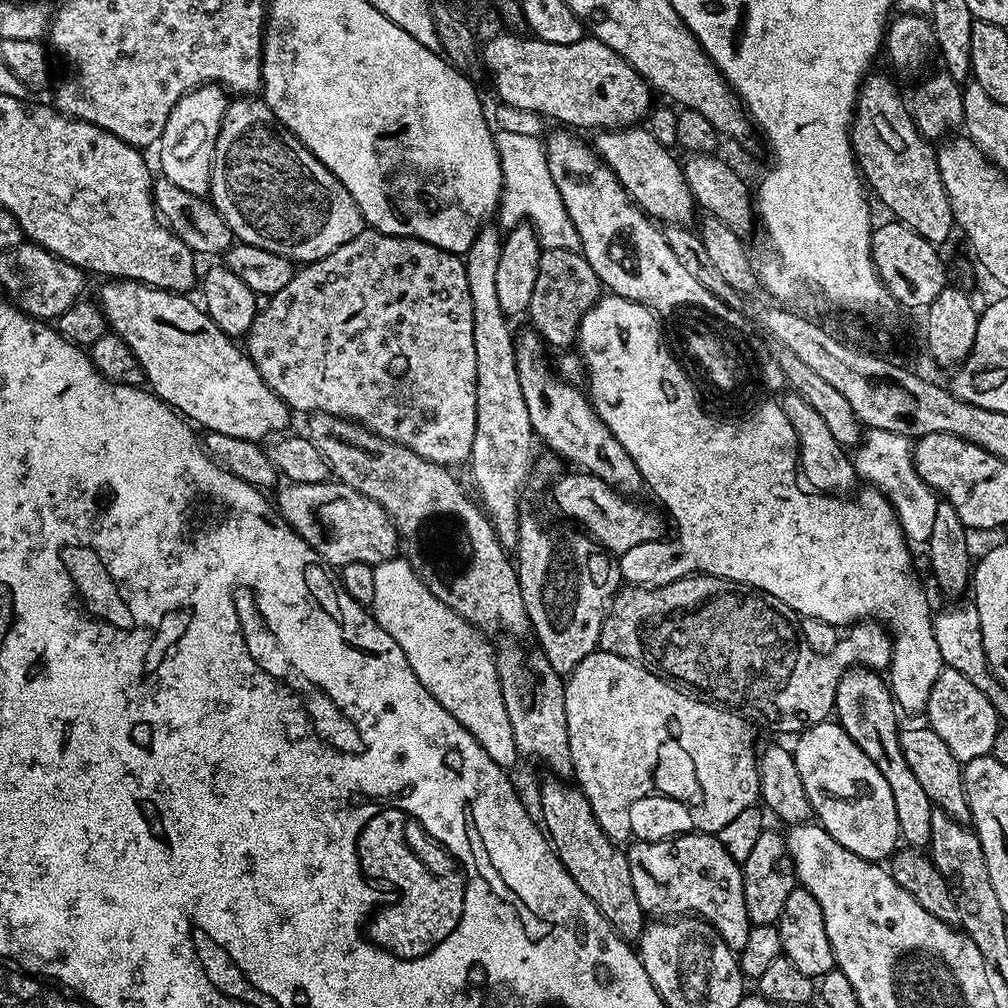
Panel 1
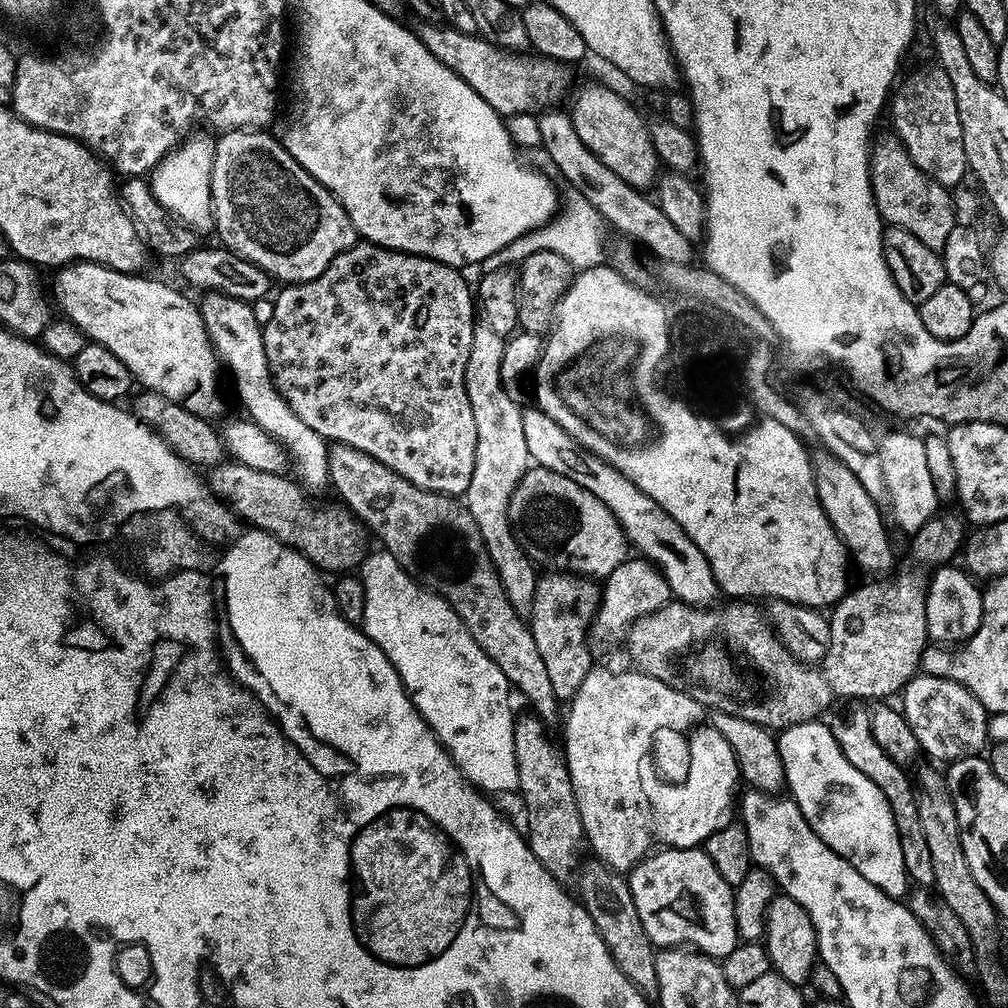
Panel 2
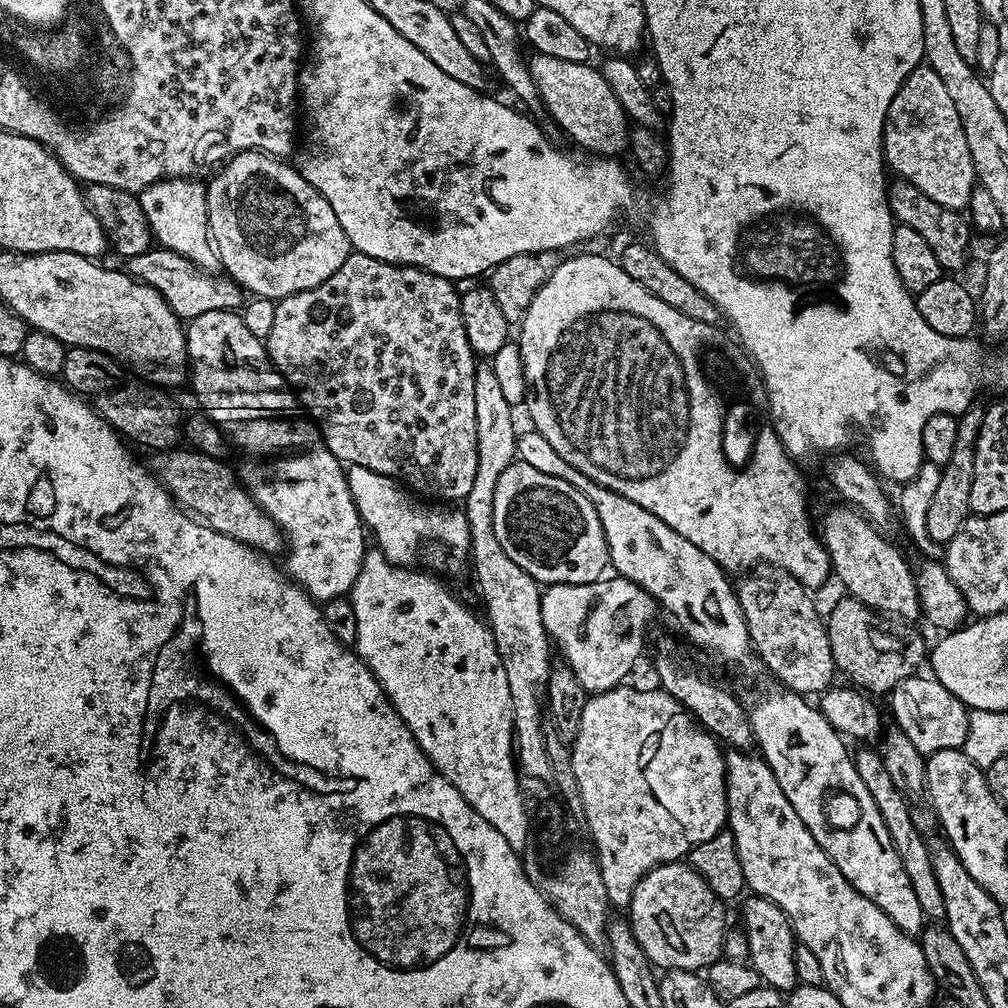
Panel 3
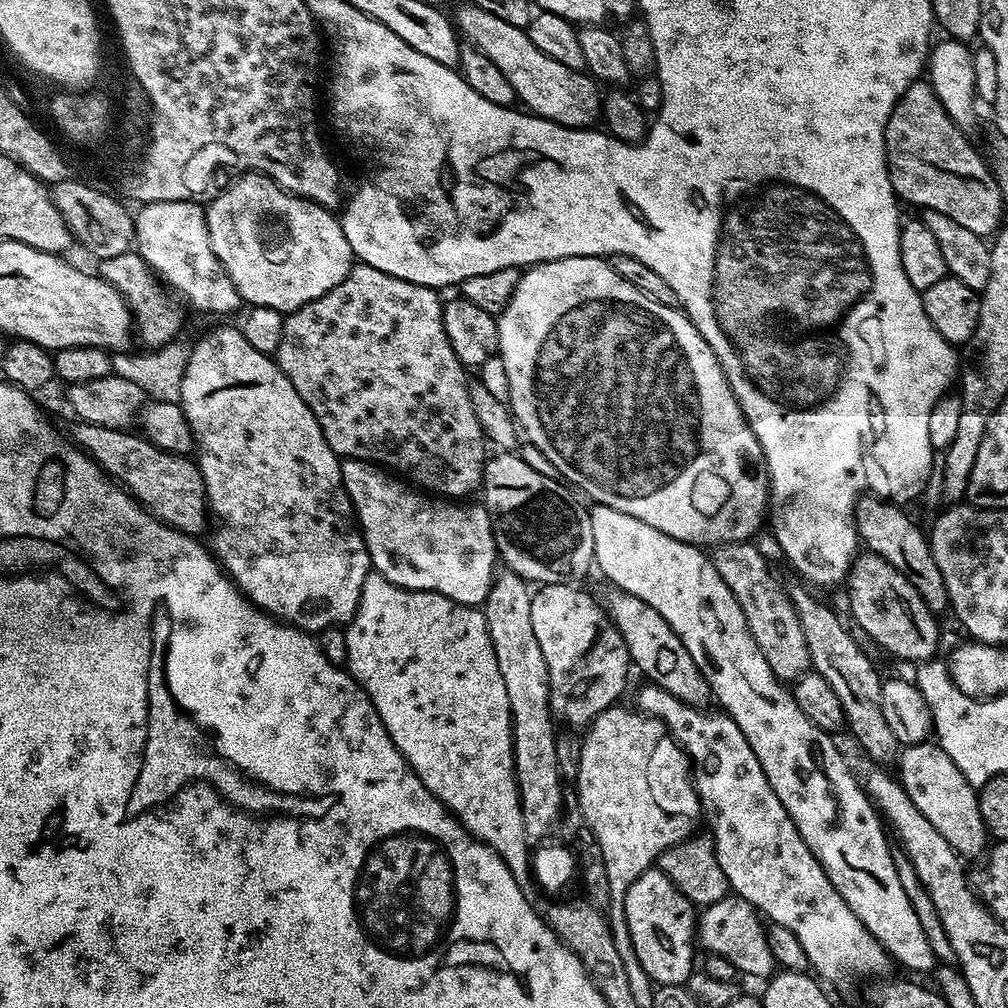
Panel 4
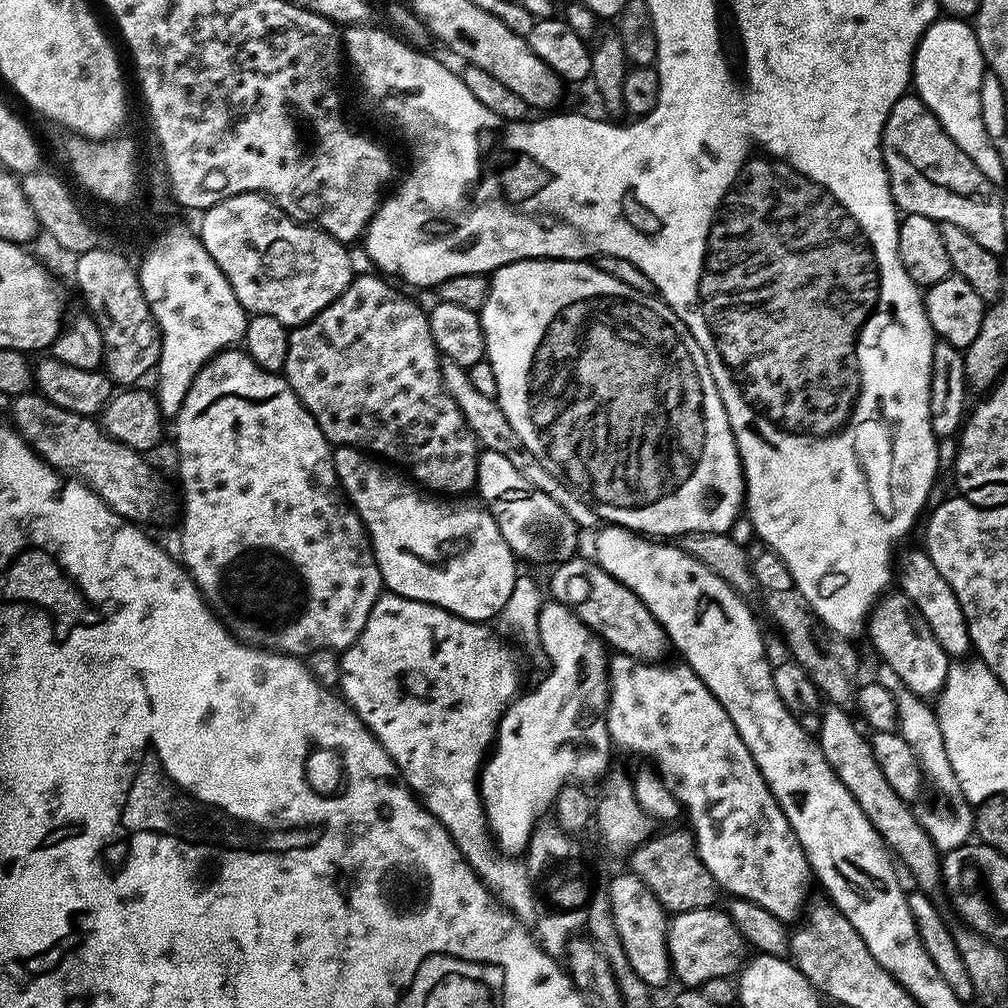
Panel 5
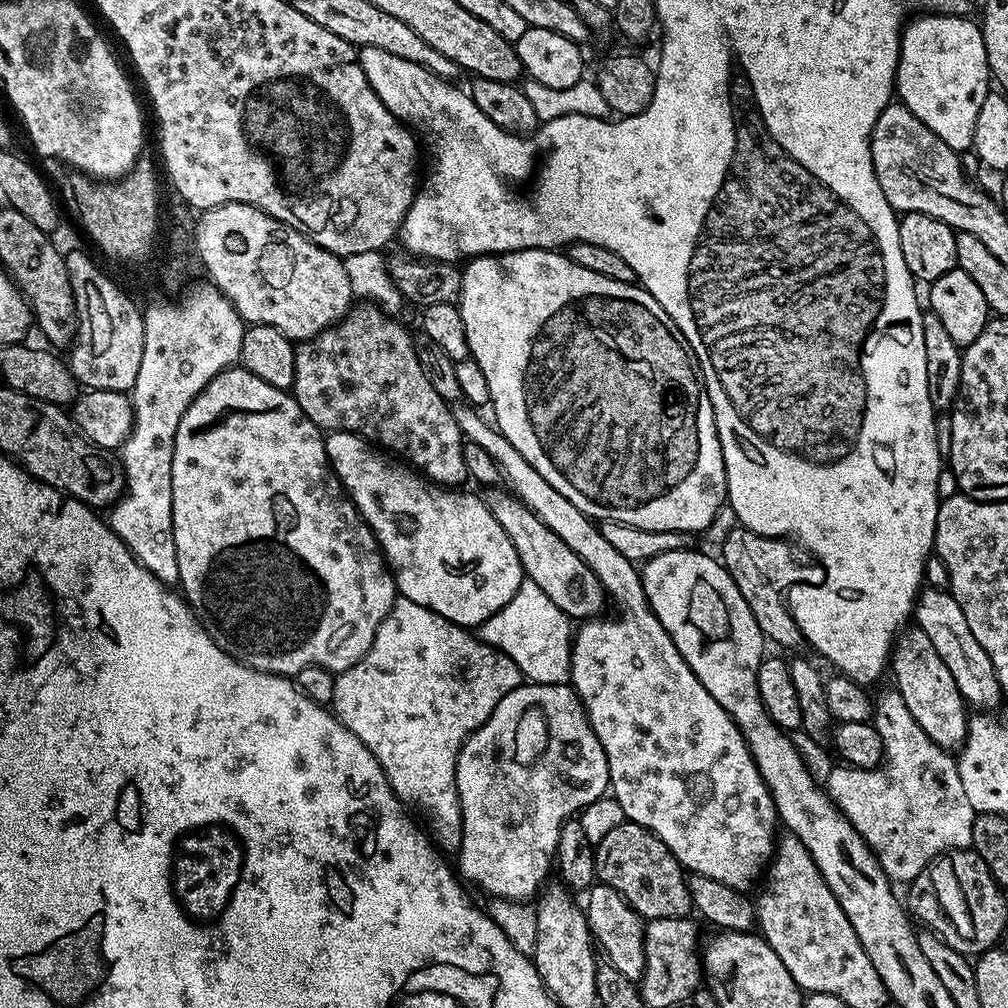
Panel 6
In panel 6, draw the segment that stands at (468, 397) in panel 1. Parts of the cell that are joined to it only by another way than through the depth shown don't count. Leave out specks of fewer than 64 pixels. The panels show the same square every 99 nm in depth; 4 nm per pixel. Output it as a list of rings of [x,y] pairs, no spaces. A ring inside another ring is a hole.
[[[367,302],[353,303],[348,313],[310,340],[296,344],[294,382],[291,393],[298,406],[325,433],[349,432],[369,444],[403,458],[417,472],[441,486],[460,486],[469,479],[463,448],[466,439],[460,432],[449,401],[434,390],[422,370],[416,353],[417,341],[391,315]]]

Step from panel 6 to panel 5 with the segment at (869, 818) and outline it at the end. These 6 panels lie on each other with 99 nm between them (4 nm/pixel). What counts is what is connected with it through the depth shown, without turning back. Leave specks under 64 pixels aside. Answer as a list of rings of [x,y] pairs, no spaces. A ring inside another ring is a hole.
[[[880,662],[877,665],[874,682],[891,690],[893,707],[896,709],[897,731],[914,750],[925,779],[933,784],[935,790],[948,799],[949,804],[954,808],[954,811],[930,810],[926,813],[922,812],[919,815],[920,824],[927,830],[928,837],[934,842],[937,851],[947,852],[963,846],[971,839],[974,832],[974,810],[962,794],[958,780],[955,779],[954,770],[952,770],[946,747],[944,747],[944,738],[942,738],[935,709],[923,697],[914,694],[889,664]]]

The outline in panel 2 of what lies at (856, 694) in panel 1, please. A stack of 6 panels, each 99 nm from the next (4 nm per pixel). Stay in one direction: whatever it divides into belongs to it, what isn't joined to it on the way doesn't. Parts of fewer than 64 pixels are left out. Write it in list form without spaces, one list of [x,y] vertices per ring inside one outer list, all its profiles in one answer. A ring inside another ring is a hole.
[[[849,699],[840,709],[838,708],[831,713],[833,716],[832,720],[830,719],[834,738],[838,742],[842,754],[846,754],[846,762],[850,762],[850,766],[854,766],[854,770],[862,770],[862,774],[866,774],[866,778],[870,778],[870,782],[874,782],[874,786],[878,786],[878,790],[882,790],[882,794],[894,814],[898,842],[902,842],[902,862],[908,871],[909,881],[916,886],[935,885],[934,861],[930,859],[926,834],[922,834],[922,822],[918,822],[918,806],[913,781],[904,773],[907,771],[901,765],[895,764],[886,754],[886,750],[882,750],[882,746],[878,746],[878,738],[874,738],[872,733],[872,713],[859,699]]]

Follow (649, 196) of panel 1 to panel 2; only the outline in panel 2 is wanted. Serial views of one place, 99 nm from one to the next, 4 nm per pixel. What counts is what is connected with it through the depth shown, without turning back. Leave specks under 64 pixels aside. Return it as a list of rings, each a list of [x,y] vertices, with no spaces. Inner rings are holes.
[[[584,84],[573,91],[570,96],[572,108],[570,115],[574,130],[578,130],[578,138],[599,160],[622,182],[631,188],[648,190],[655,185],[658,175],[656,151],[650,142],[648,120],[640,117],[640,112],[624,96],[619,96],[612,88],[604,84]]]

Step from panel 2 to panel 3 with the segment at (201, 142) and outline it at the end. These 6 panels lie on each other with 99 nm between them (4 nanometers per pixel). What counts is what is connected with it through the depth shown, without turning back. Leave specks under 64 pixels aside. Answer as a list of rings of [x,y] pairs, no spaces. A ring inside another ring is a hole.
[[[196,178],[159,180],[139,193],[138,199],[159,247],[174,250],[205,270],[221,267],[212,243],[212,233],[208,231],[208,189],[203,183],[199,184]]]

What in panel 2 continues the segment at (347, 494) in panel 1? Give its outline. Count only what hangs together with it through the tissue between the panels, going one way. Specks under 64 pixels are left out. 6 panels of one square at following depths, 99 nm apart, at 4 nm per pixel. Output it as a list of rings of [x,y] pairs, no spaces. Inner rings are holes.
[[[235,462],[217,464],[207,476],[207,487],[208,484],[212,487],[215,499],[227,505],[245,525],[260,528],[276,540],[296,549],[317,569],[325,573],[344,574],[364,563],[366,529],[347,507],[339,503],[323,507],[311,504],[308,501],[309,493],[287,475],[250,470],[250,466]]]

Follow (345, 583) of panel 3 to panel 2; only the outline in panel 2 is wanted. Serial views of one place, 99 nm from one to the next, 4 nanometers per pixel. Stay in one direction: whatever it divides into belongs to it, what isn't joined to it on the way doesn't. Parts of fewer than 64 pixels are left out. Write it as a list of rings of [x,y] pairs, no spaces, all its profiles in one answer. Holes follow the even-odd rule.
[[[209,292],[203,298],[205,300],[199,301],[198,307],[202,314],[202,322],[206,326],[206,334],[210,338],[212,349],[216,351],[216,359],[220,361],[226,372],[232,375],[232,380],[236,383],[236,392],[240,395],[245,410],[248,411],[245,413],[255,424],[262,426],[262,430],[266,434],[274,437],[287,450],[288,459],[294,472],[296,468],[295,479],[305,489],[313,490],[312,488],[324,487],[327,489],[330,481],[328,478],[328,447],[326,441],[314,430],[310,430],[310,426],[306,426],[306,422],[302,422],[302,418],[298,418],[298,414],[294,414],[294,410],[290,410],[290,406],[276,388],[276,384],[272,380],[272,371],[268,369],[268,363],[266,362],[262,326],[254,318],[251,303],[247,300],[239,300],[233,296],[228,296],[225,292]]]

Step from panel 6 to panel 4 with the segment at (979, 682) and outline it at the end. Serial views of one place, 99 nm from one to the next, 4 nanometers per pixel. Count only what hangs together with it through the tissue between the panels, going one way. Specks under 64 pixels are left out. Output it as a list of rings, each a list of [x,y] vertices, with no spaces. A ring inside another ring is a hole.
[[[874,494],[861,496],[855,506],[856,532],[860,541],[873,555],[886,559],[900,574],[907,578],[918,594],[921,594],[928,608],[934,614],[947,611],[949,607],[945,583],[942,582],[942,572],[934,560],[929,548],[927,535],[920,530],[904,512],[903,507],[878,497]]]

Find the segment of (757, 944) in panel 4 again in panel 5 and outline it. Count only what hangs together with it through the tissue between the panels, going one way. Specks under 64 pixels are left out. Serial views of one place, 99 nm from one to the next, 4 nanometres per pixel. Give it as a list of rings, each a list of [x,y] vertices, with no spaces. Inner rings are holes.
[[[713,906],[702,910],[690,910],[689,912],[675,913],[668,922],[668,957],[672,963],[672,976],[680,979],[679,982],[686,988],[698,988],[706,982],[706,978],[731,977],[737,973],[745,963],[746,945],[744,936],[734,926],[734,922],[728,917],[723,907]]]

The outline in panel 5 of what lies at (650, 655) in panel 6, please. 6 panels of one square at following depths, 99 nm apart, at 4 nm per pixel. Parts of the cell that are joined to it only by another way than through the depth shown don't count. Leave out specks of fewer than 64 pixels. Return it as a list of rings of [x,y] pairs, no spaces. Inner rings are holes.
[[[621,654],[613,655],[609,659],[608,737],[619,751],[621,748],[624,752],[637,752],[640,756],[649,756],[656,763],[652,763],[655,771],[663,780],[670,794],[679,802],[683,815],[686,818],[688,815],[688,820],[692,823],[690,831],[693,840],[696,841],[698,858],[702,858],[702,866],[706,866],[706,870],[710,870],[714,882],[723,891],[725,888],[726,891],[732,892],[728,894],[731,894],[733,897],[749,900],[750,902],[758,902],[758,906],[766,906],[766,910],[770,910],[770,914],[774,914],[779,920],[785,922],[799,921],[802,913],[805,911],[806,905],[809,903],[810,897],[808,897],[808,891],[811,890],[812,884],[814,888],[814,877],[812,867],[808,865],[806,854],[802,850],[802,846],[798,842],[798,838],[794,834],[794,830],[790,826],[786,814],[778,806],[778,802],[774,798],[772,791],[768,789],[768,784],[758,770],[758,762],[754,762],[750,750],[746,750],[746,742],[742,742],[742,734],[738,734],[734,722],[730,722],[730,714],[726,714],[722,702],[718,702],[718,698],[714,698],[712,691],[702,683],[693,668],[688,667],[683,662],[677,662],[677,664],[668,663],[645,662],[643,660],[636,660],[633,656],[623,656]]]

